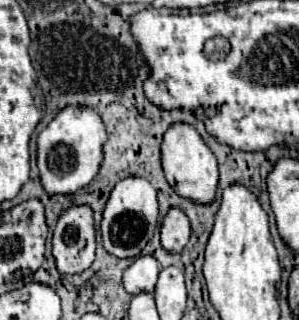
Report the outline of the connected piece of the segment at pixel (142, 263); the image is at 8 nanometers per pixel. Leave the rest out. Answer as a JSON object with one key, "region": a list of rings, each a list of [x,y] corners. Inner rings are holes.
{"region":[[[140,255],[126,271],[124,271],[124,289],[128,295],[136,293],[154,293],[158,281],[160,265],[150,255]]]}

